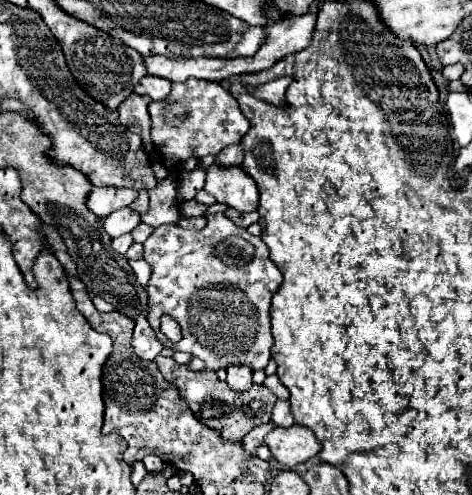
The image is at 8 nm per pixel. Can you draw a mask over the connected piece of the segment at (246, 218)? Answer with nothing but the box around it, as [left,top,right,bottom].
[226,209,260,227]

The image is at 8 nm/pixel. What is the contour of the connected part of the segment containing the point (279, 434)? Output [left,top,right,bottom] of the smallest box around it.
[264,425,322,469]

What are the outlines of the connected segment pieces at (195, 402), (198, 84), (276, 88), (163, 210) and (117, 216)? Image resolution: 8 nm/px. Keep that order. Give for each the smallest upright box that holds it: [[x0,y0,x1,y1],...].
[[154,357,276,441],[148,79,250,163],[246,77,292,107],[142,187,180,227],[104,209,140,237]]

